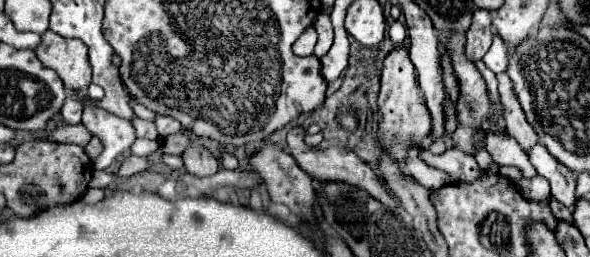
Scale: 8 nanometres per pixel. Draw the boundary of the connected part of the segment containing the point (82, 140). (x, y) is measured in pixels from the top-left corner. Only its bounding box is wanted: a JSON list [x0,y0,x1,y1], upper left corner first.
[48,124,90,146]

